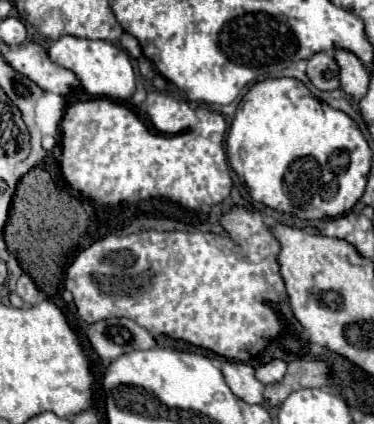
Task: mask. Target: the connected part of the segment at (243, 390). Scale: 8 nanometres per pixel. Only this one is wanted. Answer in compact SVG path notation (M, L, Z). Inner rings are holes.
M222 362L222 372L230 390L248 404L264 404L264 384L256 378L254 368L244 362Z

